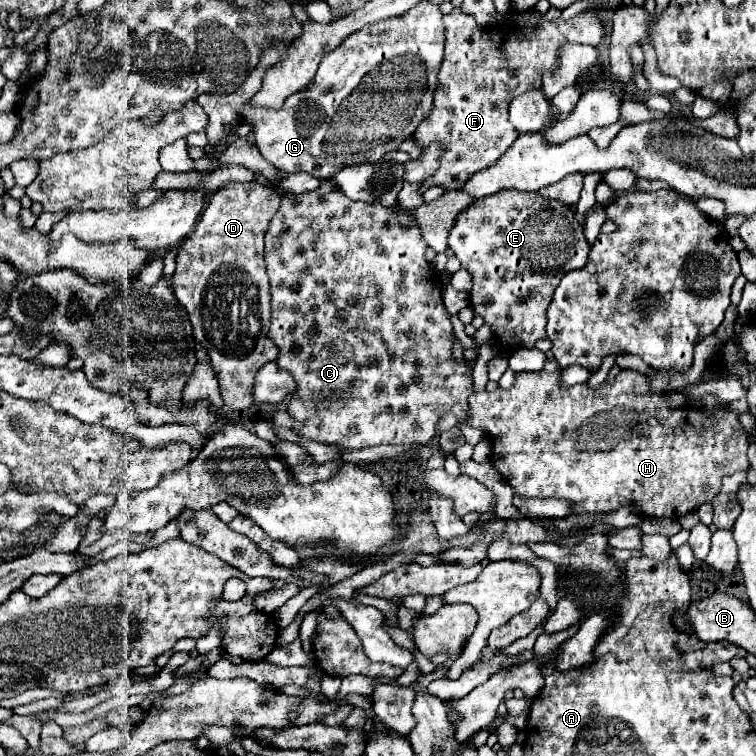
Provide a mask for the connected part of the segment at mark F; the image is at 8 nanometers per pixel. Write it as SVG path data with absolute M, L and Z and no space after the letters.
M532 10L524 14L512 14L502 26L494 26L492 30L478 26L474 18L464 12L452 12L444 18L444 30L446 30L446 54L444 54L442 68L438 72L438 88L434 90L434 96L432 96L434 106L432 106L430 116L418 126L414 136L422 148L438 140L442 146L446 146L446 150L440 158L438 172L424 182L422 192L432 186L444 186L446 190L462 188L464 182L474 172L478 172L478 168L492 166L512 146L512 142L518 136L516 128L508 122L508 104L526 90L542 88L540 78L544 72L556 68L558 48L562 44L576 42L576 44L598 46L598 42L604 36L600 18L594 12L582 12L574 16L572 20L564 22L560 18L548 20L542 14Z

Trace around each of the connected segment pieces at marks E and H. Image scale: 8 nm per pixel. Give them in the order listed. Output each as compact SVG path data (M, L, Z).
M504 190L470 204L464 212L460 212L450 230L448 246L462 262L462 268L474 276L474 286L468 296L474 314L482 316L486 324L492 326L496 336L512 348L530 349L535 347L536 340L546 338L546 310L552 302L556 286L566 272L584 268L588 260L590 246L584 238L582 224L574 218L574 212L572 220L566 216L566 212L572 212L572 208L560 204L558 200L544 200L538 192Z
M546 360L544 368L538 372L518 372L514 378L512 388L502 390L496 388L494 392L478 392L470 398L470 416L472 420L468 420L468 426L476 426L480 430L486 430L492 436L492 462L498 468L498 472L506 478L508 476L508 484L524 498L562 498L562 500L570 500L574 502L570 506L572 514L594 514L594 512L614 512L618 510L622 504L636 504L640 506L640 512L648 518L682 518L688 512L694 512L700 504L704 502L712 502L712 498L716 496L716 492L720 492L720 480L728 474L734 474L738 470L748 470L747 450L748 450L748 434L744 432L744 428L738 422L738 414L730 412L730 410L720 410L714 404L718 404L720 400L712 394L704 396L702 402L706 404L704 410L692 410L692 408L680 408L680 410L670 410L668 408L668 400L666 394L662 394L660 398L656 394L648 392L648 376L638 374L636 370L622 370L614 382L610 386L602 384L600 388L590 388L586 384L576 384L570 388L562 388L558 384L560 378L560 368L556 364L556 360Z

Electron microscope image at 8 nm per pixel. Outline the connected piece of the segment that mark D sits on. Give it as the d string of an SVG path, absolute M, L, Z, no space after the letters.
M228 184L210 196L208 208L204 210L196 230L180 246L176 258L176 272L172 276L172 290L178 302L186 308L192 322L194 338L206 348L210 362L220 382L220 394L228 410L248 410L252 400L252 384L256 372L276 360L278 348L268 338L270 324L270 292L268 274L264 264L264 234L268 232L272 214L280 206L280 194L264 184Z

